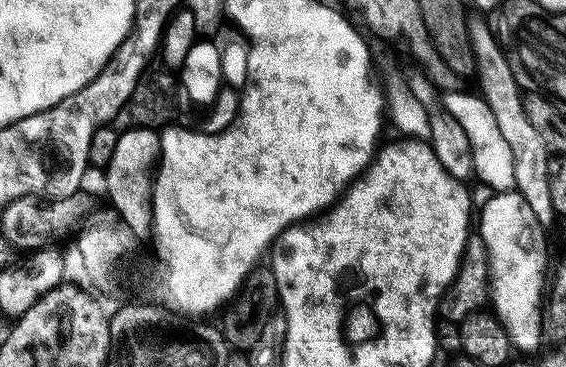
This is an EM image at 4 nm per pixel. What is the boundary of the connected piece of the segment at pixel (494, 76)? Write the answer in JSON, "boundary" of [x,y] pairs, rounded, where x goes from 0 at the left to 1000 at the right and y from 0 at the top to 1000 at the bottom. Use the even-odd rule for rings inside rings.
{"boundary":[[[832,44],[825,54],[823,74],[832,134],[837,142],[837,183],[846,232],[843,240],[848,245],[852,267],[862,281],[862,292],[869,292],[869,313],[876,313],[876,335],[882,338],[890,379],[905,401],[908,452],[912,455],[908,501],[913,523],[920,526],[945,575],[970,572],[968,455],[972,452],[972,428],[965,392],[958,387],[954,368],[947,368],[947,346],[940,346],[940,335],[933,335],[933,313],[926,302],[926,281],[922,278],[924,245],[919,240],[919,223],[910,210],[905,183],[883,128],[880,95],[873,87],[867,60],[852,49],[857,44],[841,44],[848,46]]]}

